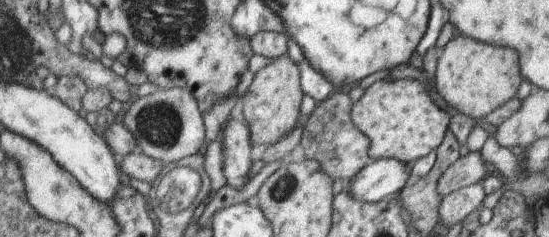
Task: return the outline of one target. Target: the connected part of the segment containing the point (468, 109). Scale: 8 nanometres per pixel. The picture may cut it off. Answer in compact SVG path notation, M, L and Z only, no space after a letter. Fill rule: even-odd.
M453 36L438 53L435 79L437 92L445 102L458 112L479 120L516 96L522 84L516 50L490 46L468 36Z

